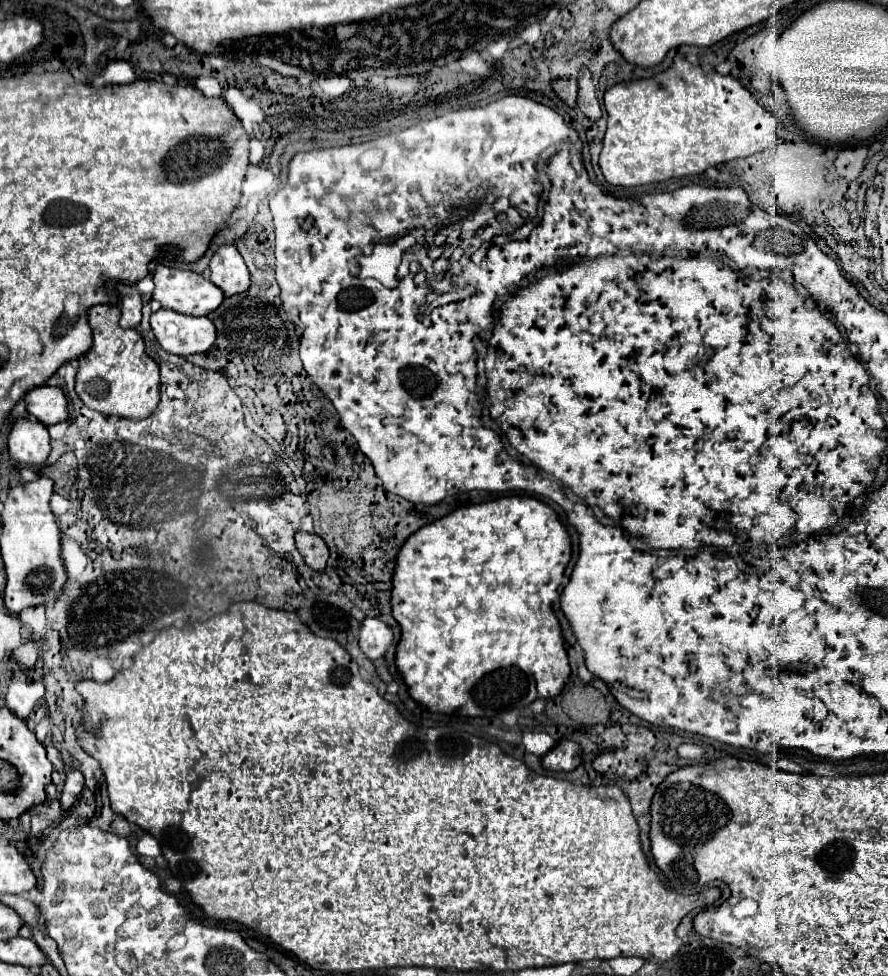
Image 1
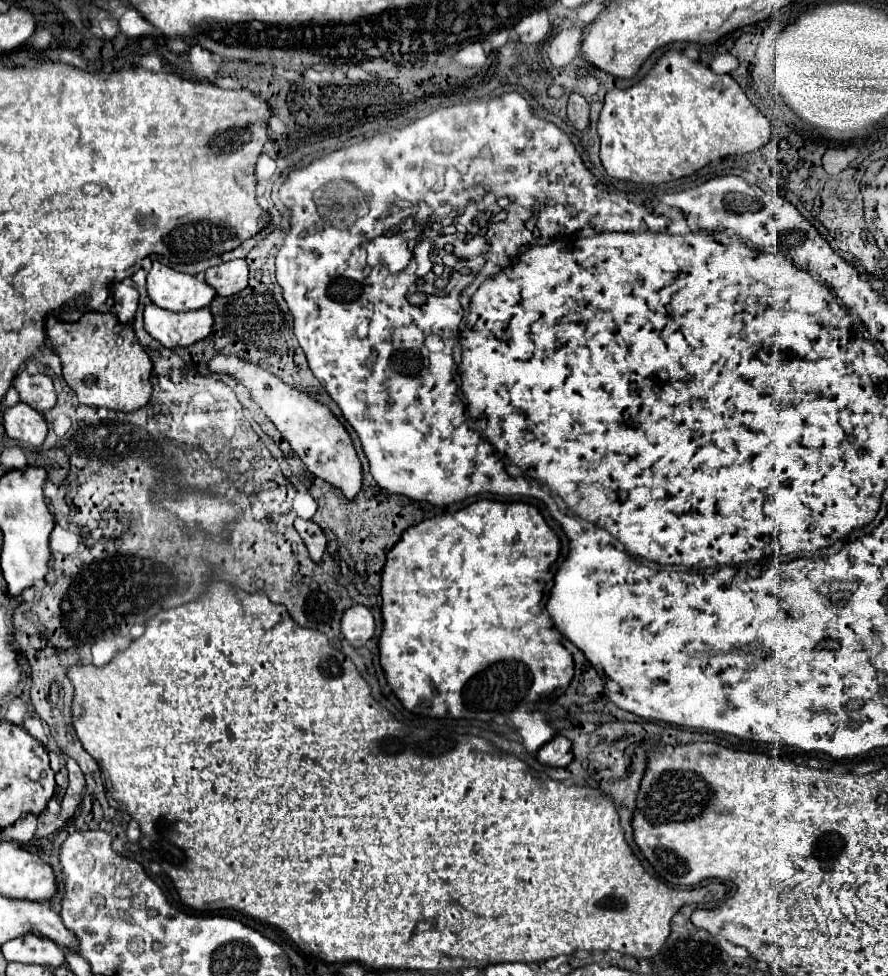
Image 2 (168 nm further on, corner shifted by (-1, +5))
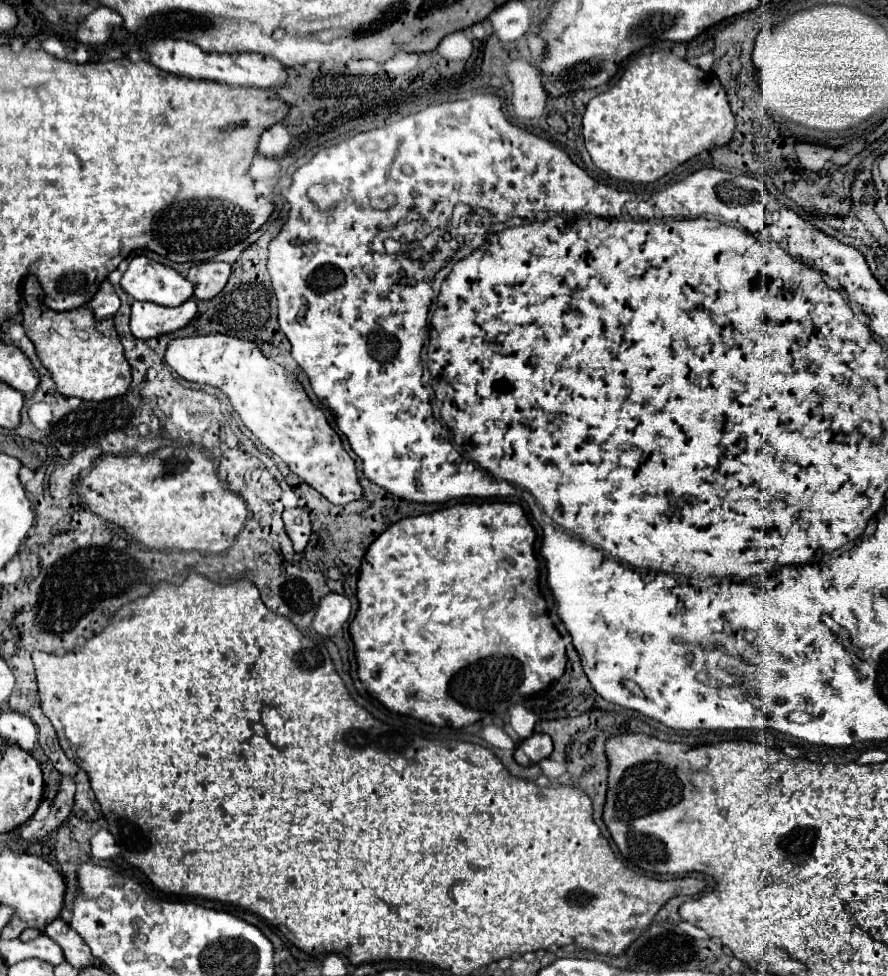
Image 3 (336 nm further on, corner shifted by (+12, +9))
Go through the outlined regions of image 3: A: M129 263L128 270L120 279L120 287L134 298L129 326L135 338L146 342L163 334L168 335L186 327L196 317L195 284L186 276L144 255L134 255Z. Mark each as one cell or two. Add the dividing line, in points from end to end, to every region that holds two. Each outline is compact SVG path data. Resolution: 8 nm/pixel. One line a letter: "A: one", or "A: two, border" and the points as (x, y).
A: two, border (192, 299), (186, 299), (175, 306), (160, 305), (144, 300), (134, 301)

